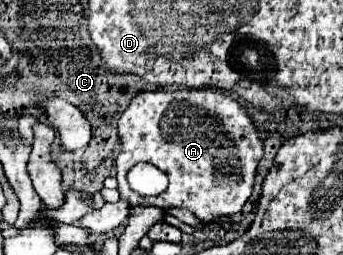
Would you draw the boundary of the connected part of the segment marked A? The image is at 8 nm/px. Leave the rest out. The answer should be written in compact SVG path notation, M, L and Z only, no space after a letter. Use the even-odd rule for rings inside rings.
M185 88L175 92L161 92L161 90L139 92L119 118L119 140L121 140L121 152L117 154L117 160L115 160L119 192L135 192L127 182L127 172L139 162L149 162L169 176L169 186L163 194L155 198L155 206L187 208L203 222L211 222L215 216L231 216L241 212L243 204L251 196L257 164L263 158L263 140L247 108L243 108L243 104L235 100L233 96L227 96L211 88L199 88L199 90ZM223 154L231 166L229 168L231 172L225 172L225 174L221 174L215 168L215 160L221 158Z

